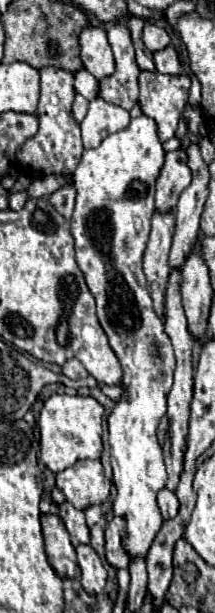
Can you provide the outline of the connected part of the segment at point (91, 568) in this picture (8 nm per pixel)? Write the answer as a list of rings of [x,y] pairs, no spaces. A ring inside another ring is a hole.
[[[91,545],[77,547],[77,563],[81,567],[81,585],[89,595],[97,595],[105,589],[107,571]]]

